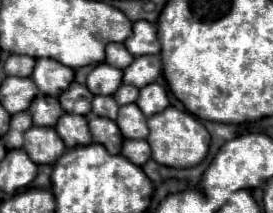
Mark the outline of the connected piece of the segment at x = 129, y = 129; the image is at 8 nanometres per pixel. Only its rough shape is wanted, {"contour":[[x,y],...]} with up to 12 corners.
{"contour":[[122,105],[116,125],[126,139],[146,139],[138,105]]}

